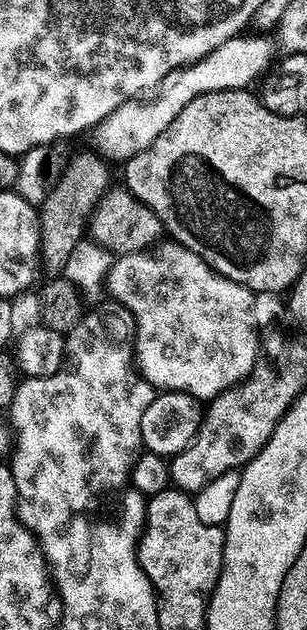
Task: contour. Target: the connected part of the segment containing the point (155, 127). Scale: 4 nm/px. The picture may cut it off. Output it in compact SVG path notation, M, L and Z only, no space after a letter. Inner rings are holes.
M258 34L254 36L237 35L199 61L181 69L172 69L153 93L154 98L132 99L119 105L91 129L93 151L109 163L123 164L138 152L144 151L173 123L178 112L182 112L186 104L190 104L199 95L208 91L247 89L252 84L250 82L257 77L258 80L271 67L271 44L264 39L267 37Z

